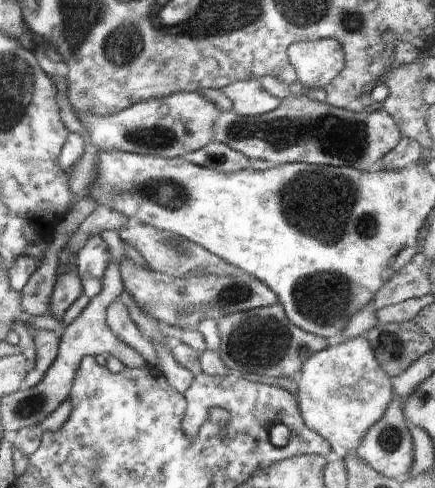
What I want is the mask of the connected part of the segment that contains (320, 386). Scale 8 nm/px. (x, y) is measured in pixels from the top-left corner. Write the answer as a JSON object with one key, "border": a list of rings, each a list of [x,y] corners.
{"border":[[[364,335],[324,348],[303,363],[297,378],[304,423],[327,440],[335,454],[349,457],[394,398],[392,379],[380,367]]]}

